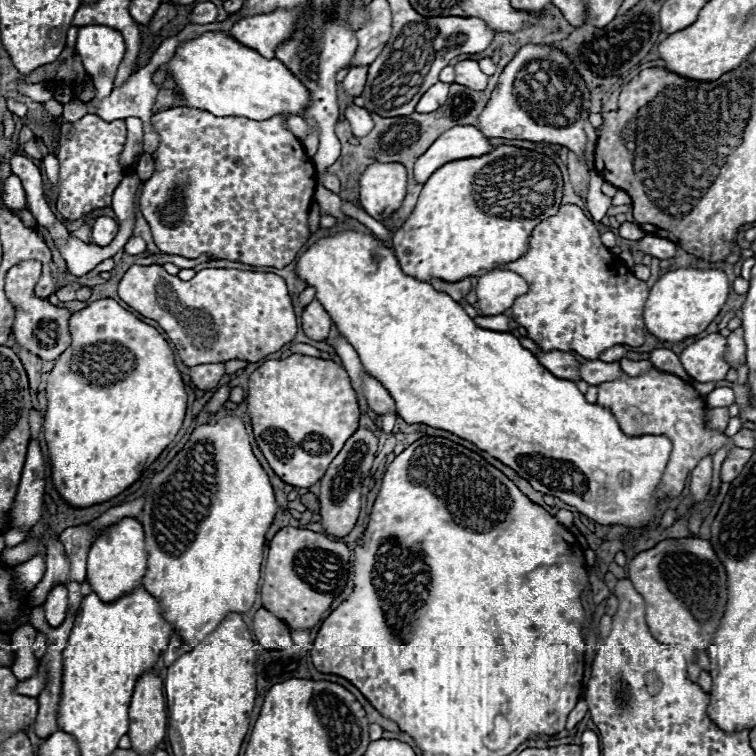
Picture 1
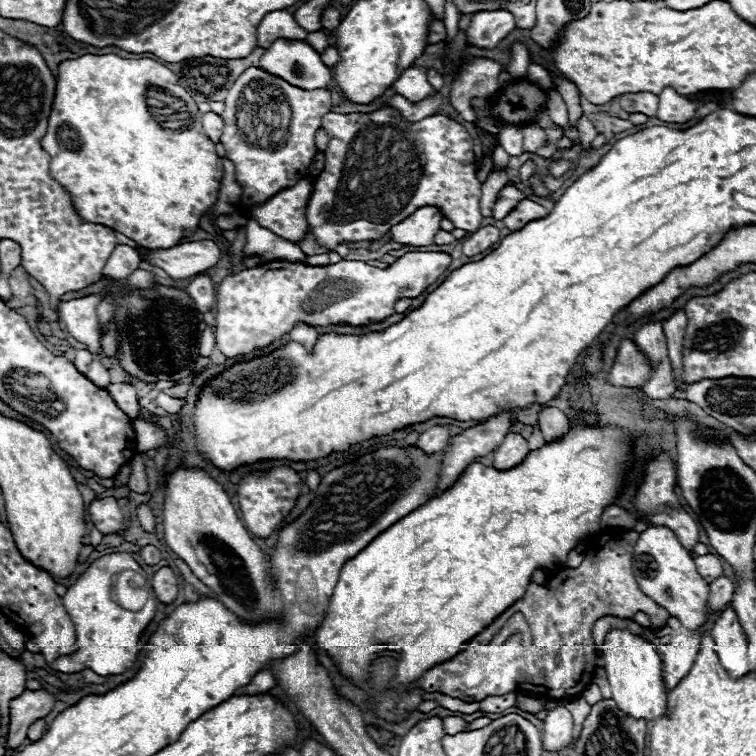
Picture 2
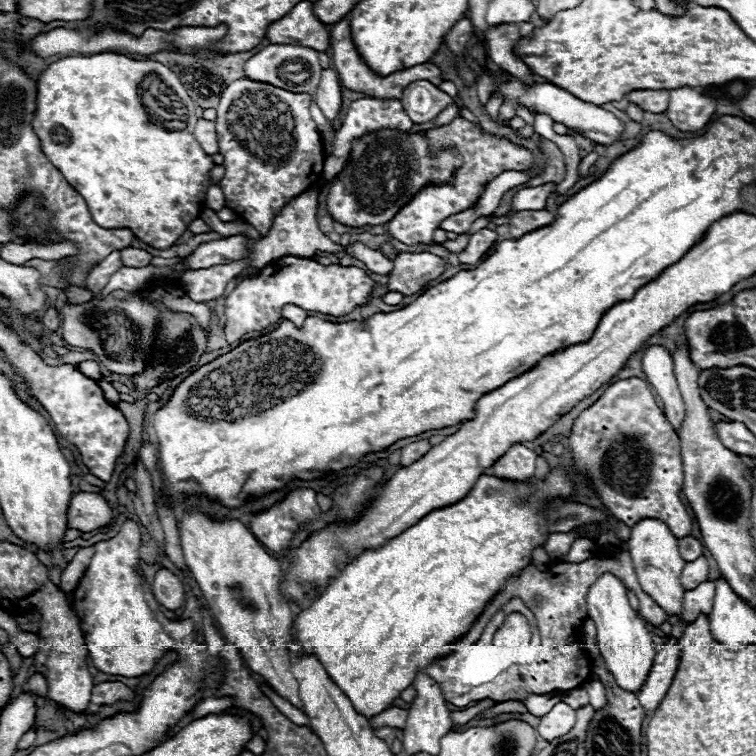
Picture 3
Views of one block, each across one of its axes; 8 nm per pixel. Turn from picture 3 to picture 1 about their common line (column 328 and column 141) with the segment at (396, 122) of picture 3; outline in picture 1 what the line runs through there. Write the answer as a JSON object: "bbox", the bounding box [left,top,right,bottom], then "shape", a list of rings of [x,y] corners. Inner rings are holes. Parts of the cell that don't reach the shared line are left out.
{"bbox":[136,154,154,180],"shape":[[[142,154],[140,156],[140,162],[136,166],[136,174],[140,180],[148,180],[148,176],[152,176],[154,172],[154,162],[152,162],[152,156],[150,154]]]}

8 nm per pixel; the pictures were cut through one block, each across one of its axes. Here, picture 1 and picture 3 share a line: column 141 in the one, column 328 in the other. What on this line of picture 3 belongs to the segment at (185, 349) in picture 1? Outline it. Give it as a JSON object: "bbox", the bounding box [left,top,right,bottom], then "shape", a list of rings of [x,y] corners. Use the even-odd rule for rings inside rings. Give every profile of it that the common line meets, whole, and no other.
{"bbox":[224,256,374,344],"shape":[[[282,256],[278,260],[272,260],[266,268],[262,268],[258,276],[244,278],[226,298],[226,310],[224,310],[226,340],[228,344],[238,344],[246,332],[264,330],[276,324],[282,318],[280,312],[284,304],[296,304],[308,312],[344,316],[352,312],[354,306],[368,302],[372,286],[374,282],[366,276],[364,270],[356,266],[340,266],[340,264],[322,266],[310,258]]]}

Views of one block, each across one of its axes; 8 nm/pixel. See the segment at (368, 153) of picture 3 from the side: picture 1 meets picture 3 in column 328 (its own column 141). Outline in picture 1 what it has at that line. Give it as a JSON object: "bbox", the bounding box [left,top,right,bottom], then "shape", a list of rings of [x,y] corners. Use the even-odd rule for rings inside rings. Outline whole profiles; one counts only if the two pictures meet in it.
{"bbox":[138,106,316,268],"shape":[[[186,106],[170,108],[170,110],[164,110],[164,112],[158,112],[158,114],[152,116],[152,126],[160,136],[160,144],[158,144],[156,152],[152,154],[154,174],[142,184],[138,206],[140,206],[140,212],[142,212],[144,220],[150,224],[154,242],[160,248],[160,252],[176,254],[176,256],[184,256],[184,258],[198,258],[200,254],[212,254],[220,260],[244,262],[244,264],[250,264],[250,266],[274,266],[274,268],[284,268],[296,258],[298,250],[302,248],[302,244],[310,236],[306,220],[308,220],[308,210],[310,210],[314,188],[316,188],[316,170],[314,170],[314,164],[310,162],[310,158],[306,156],[304,146],[300,144],[300,140],[286,128],[288,118],[290,118],[288,114],[276,114],[268,120],[254,122],[254,120],[238,118],[238,116],[220,118],[220,116],[212,116],[210,112],[196,110],[196,108],[186,108]]]}

